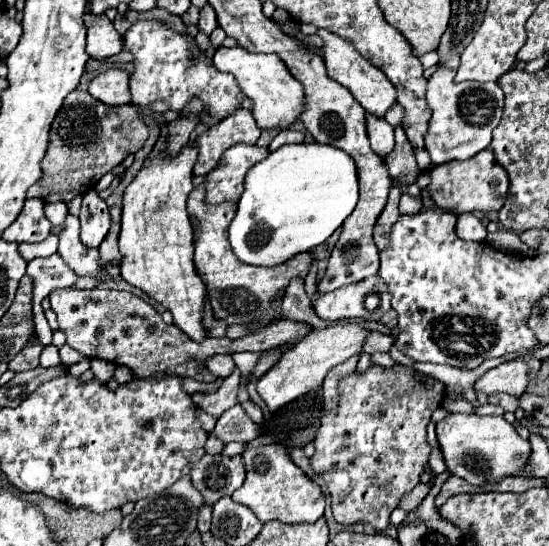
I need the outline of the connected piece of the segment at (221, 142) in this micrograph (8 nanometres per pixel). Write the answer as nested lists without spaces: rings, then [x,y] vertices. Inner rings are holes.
[[[238,109],[238,113],[230,115],[216,125],[212,125],[206,133],[202,133],[194,143],[198,149],[198,161],[194,165],[194,175],[206,177],[220,163],[224,151],[236,143],[254,145],[260,137],[260,127],[254,117],[246,109]]]

